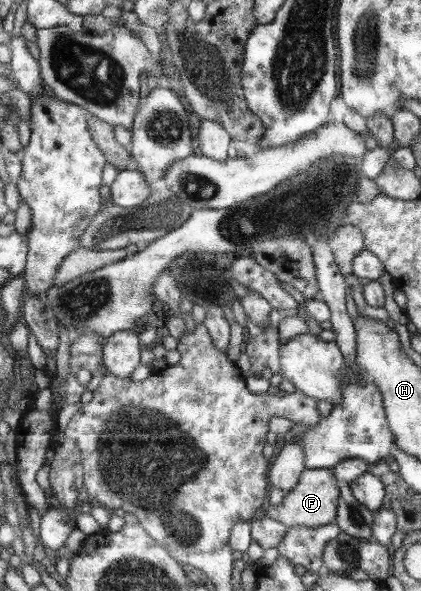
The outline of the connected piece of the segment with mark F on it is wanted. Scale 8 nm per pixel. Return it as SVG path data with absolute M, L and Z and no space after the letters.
M306 468L301 473L297 486L283 498L283 502L266 510L267 517L281 522L287 527L320 527L335 522L337 502L339 500L339 485L331 469Z

